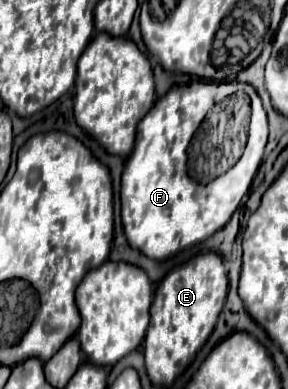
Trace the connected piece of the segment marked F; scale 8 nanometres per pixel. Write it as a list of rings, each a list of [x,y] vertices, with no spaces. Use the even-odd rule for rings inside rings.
[[[191,82],[189,86],[173,86],[161,100],[155,102],[137,126],[135,150],[122,173],[121,219],[127,242],[147,258],[165,260],[177,250],[213,236],[229,222],[243,196],[249,192],[251,180],[261,164],[265,144],[267,114],[261,98],[251,86],[237,82]],[[237,90],[243,90],[253,106],[253,128],[249,128],[247,148],[239,162],[223,174],[223,182],[201,186],[189,178],[187,148],[213,104]]]

